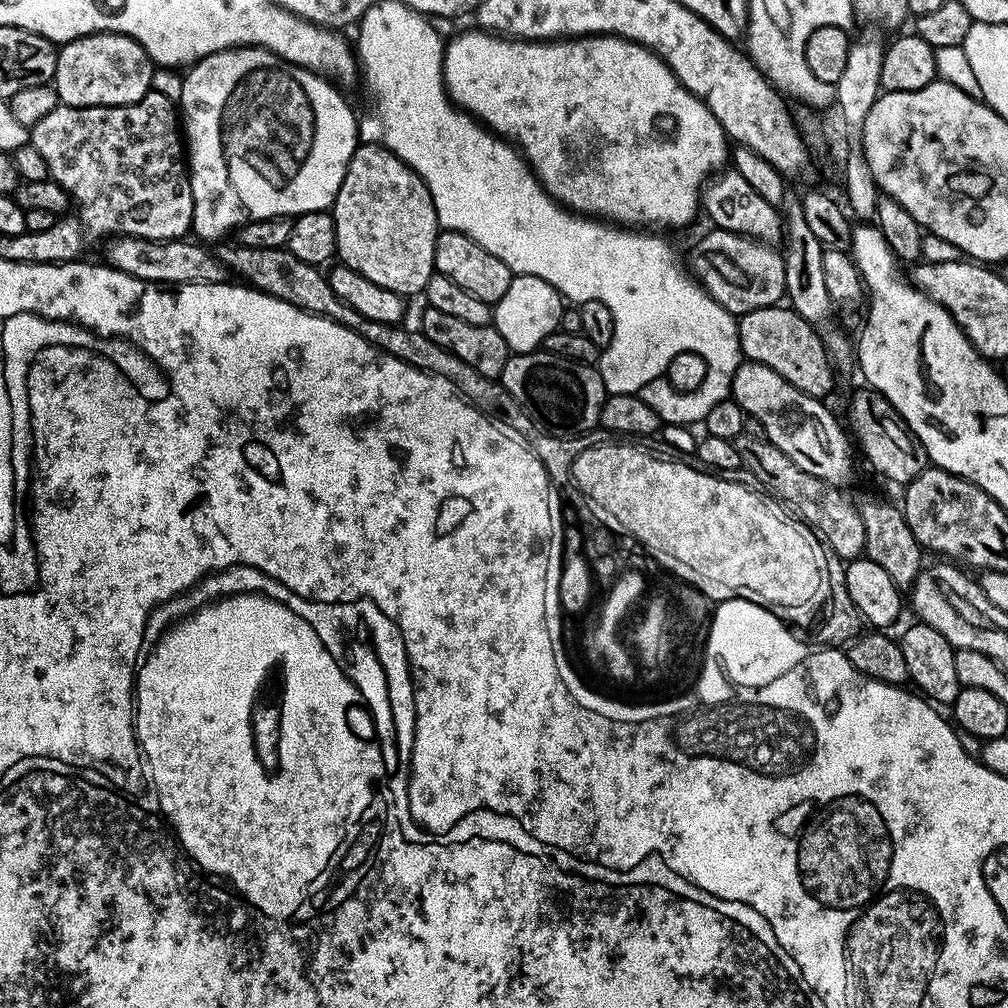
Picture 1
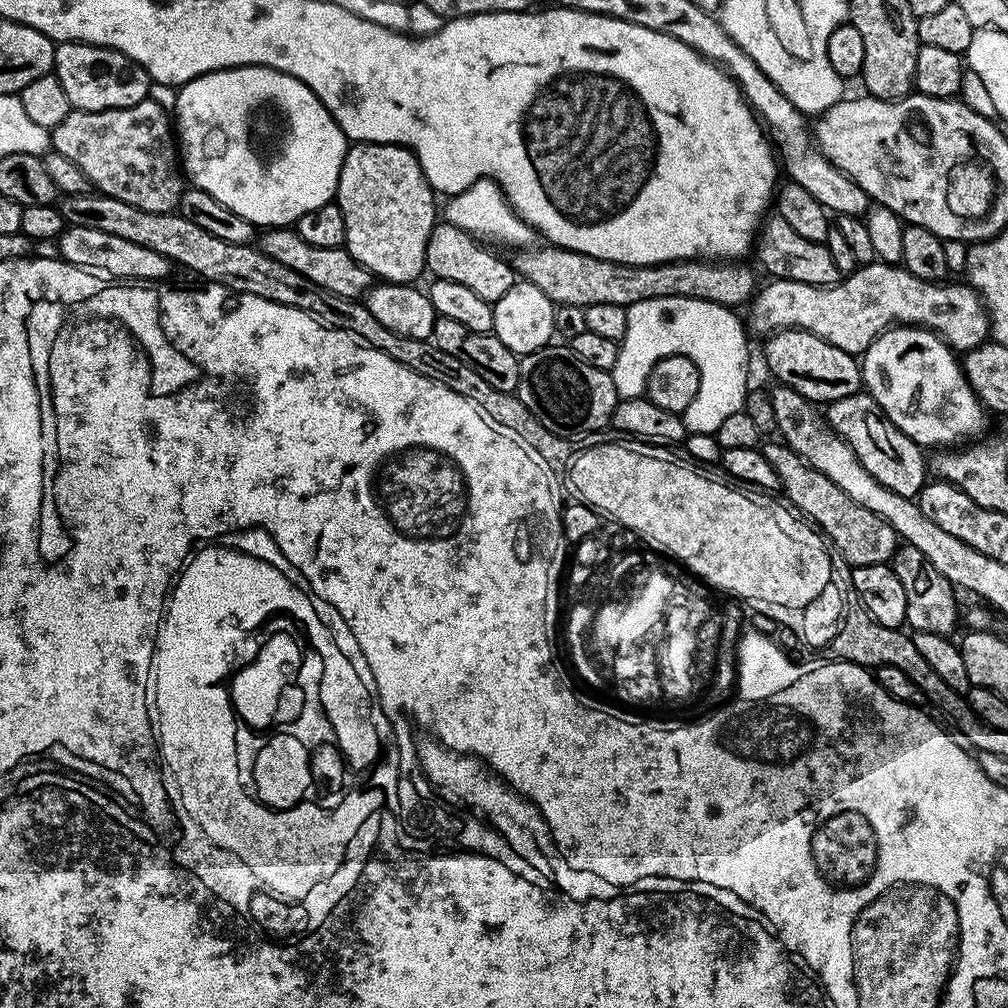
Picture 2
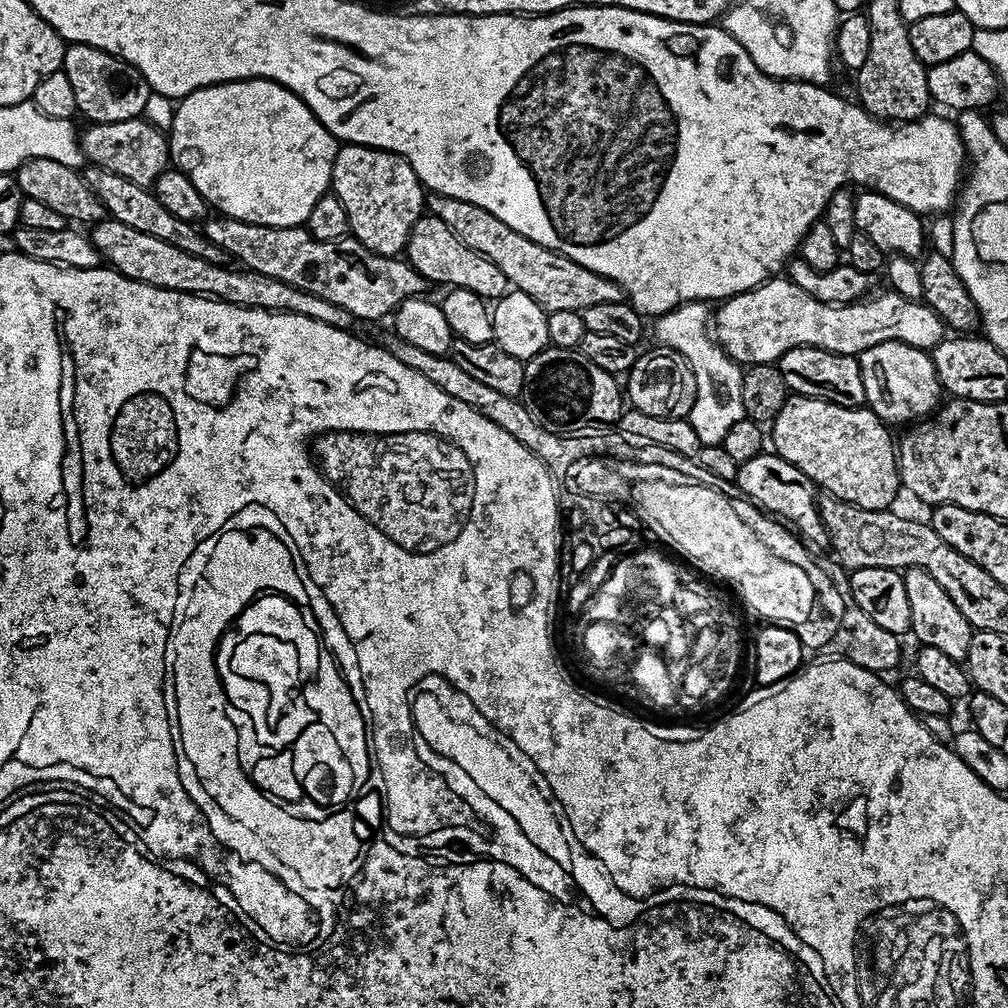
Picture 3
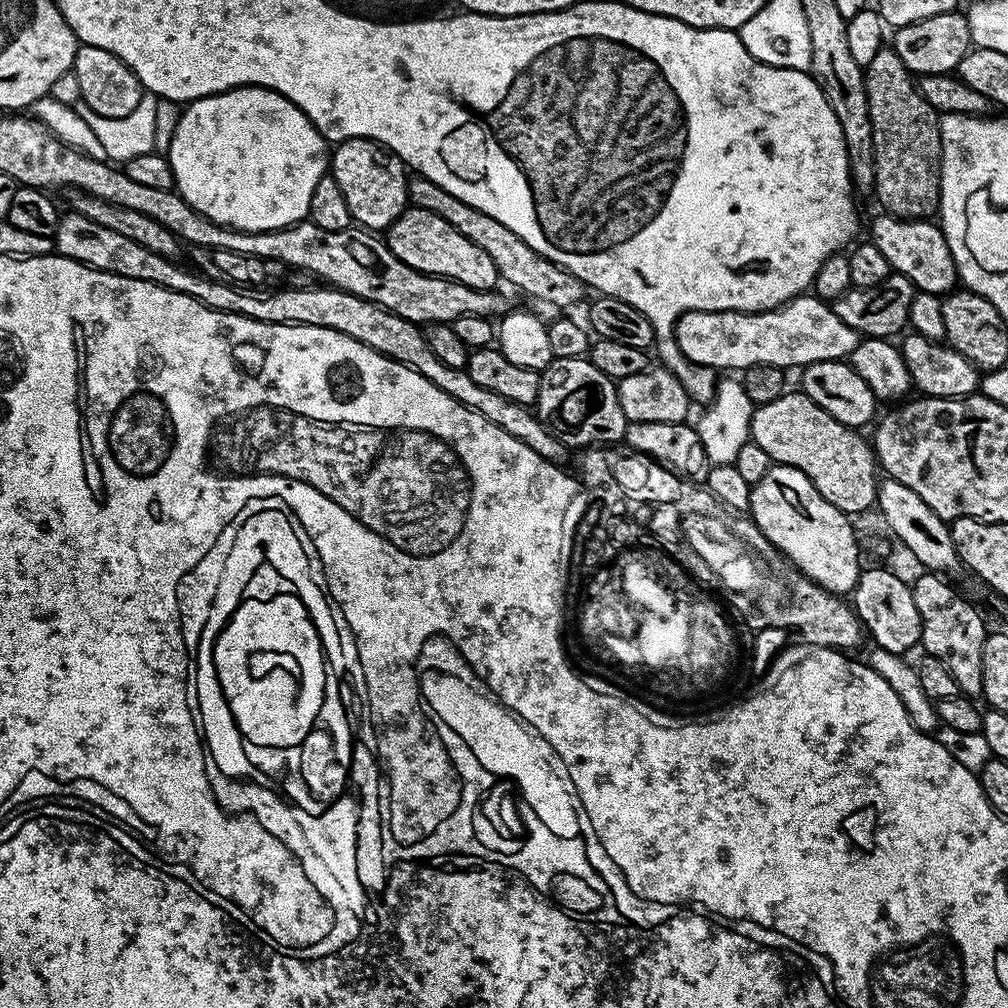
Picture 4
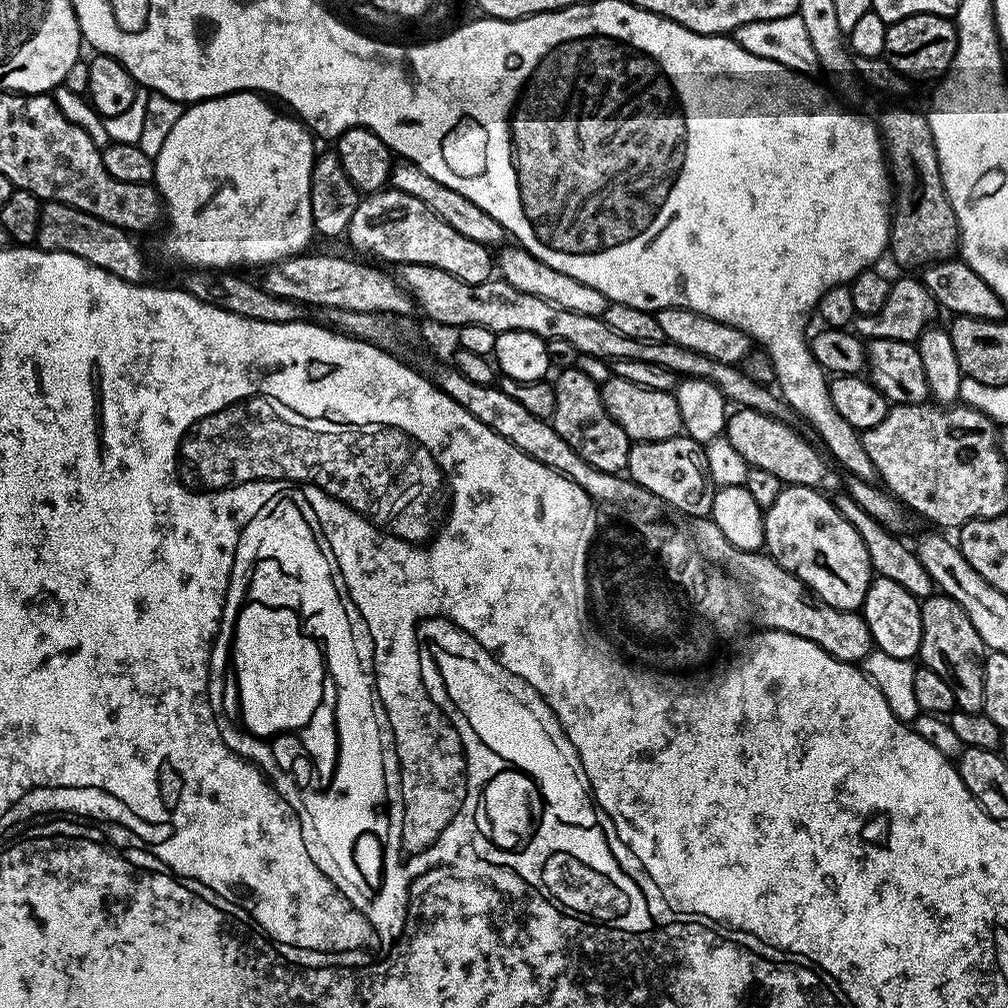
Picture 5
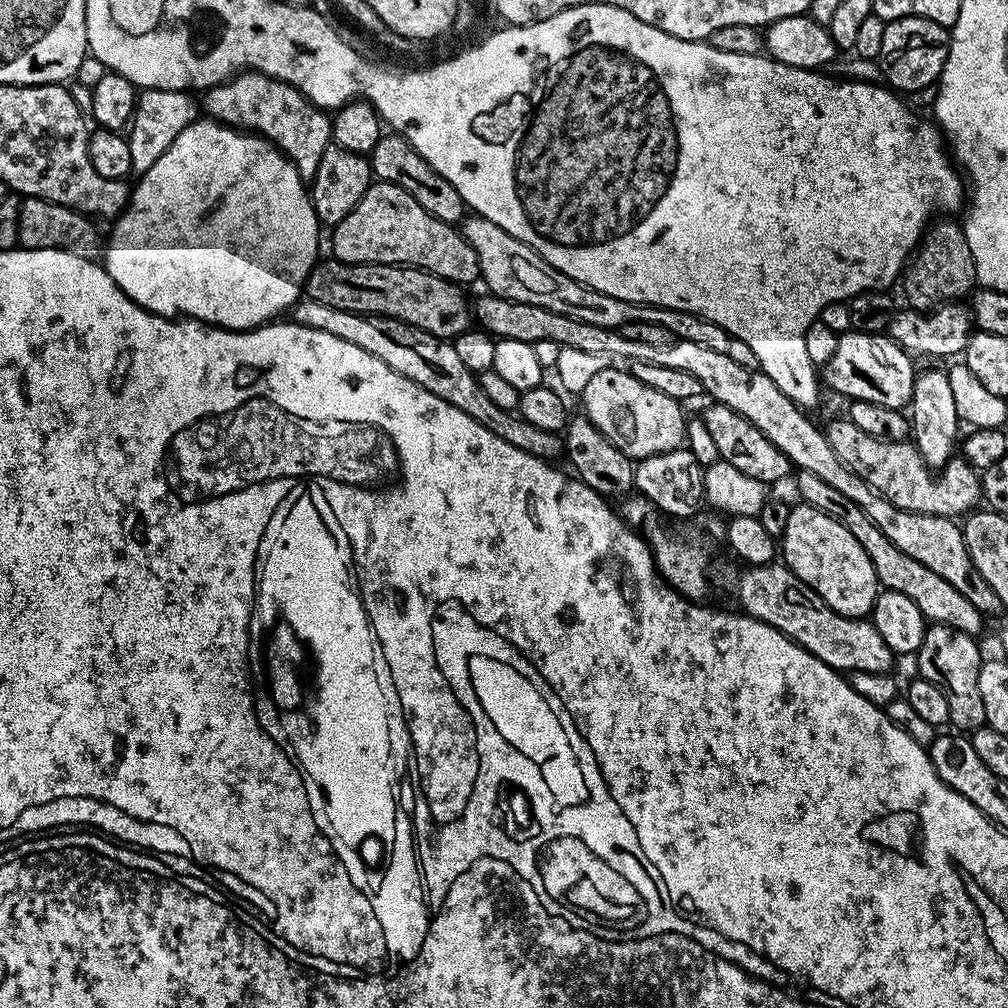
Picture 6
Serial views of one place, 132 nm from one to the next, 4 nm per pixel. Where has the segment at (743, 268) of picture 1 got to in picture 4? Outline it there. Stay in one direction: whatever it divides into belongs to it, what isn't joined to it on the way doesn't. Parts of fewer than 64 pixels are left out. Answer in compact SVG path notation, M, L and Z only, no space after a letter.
M419 174L409 175L408 178L408 203L411 207L430 210L430 214L438 214L438 218L446 218L450 226L458 230L465 238L470 238L474 246L482 246L490 258L494 258L496 263L496 275L501 281L513 284L520 292L525 292L532 300L542 302L554 302L562 310L572 310L576 303L583 298L586 293L586 285L574 274L570 274L565 268L559 268L554 262L550 262L538 250L526 246L510 226L502 226L498 218L490 218L490 214L482 214L474 206L462 202L462 198L454 198L442 186L430 182L430 178Z

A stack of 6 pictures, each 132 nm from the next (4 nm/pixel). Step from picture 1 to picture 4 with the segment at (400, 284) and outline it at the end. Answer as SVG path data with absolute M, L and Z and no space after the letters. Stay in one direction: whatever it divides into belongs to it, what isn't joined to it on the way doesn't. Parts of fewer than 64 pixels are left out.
M356 136L352 140L339 141L330 152L330 175L334 182L338 182L342 194L346 197L346 206L350 206L353 221L365 230L380 234L391 226L394 221L409 207L408 203L408 178L406 165L399 156L388 151L382 144L375 140L367 140L364 136Z

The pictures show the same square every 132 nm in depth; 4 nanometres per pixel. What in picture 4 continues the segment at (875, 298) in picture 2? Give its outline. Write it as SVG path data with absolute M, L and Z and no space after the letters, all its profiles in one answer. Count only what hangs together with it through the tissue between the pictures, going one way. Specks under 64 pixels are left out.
M815 294L796 296L787 300L780 308L771 308L765 312L711 312L710 310L690 310L677 316L674 325L676 348L682 350L691 364L709 370L720 368L738 368L745 370L754 366L774 366L783 370L803 370L814 362L830 362L851 357L852 351L860 343L859 332L850 330L838 314L834 314L831 303L825 302Z

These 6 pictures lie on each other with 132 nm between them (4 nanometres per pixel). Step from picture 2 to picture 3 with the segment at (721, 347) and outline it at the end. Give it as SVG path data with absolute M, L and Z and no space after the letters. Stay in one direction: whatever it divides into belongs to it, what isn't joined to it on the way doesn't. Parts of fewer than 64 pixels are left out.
M689 302L655 317L655 343L682 354L682 358L686 358L686 362L694 370L696 394L688 419L694 426L701 445L723 445L726 430L730 430L734 422L745 419L742 406L743 371L741 365L730 359L710 335L708 308L709 305L704 302Z

